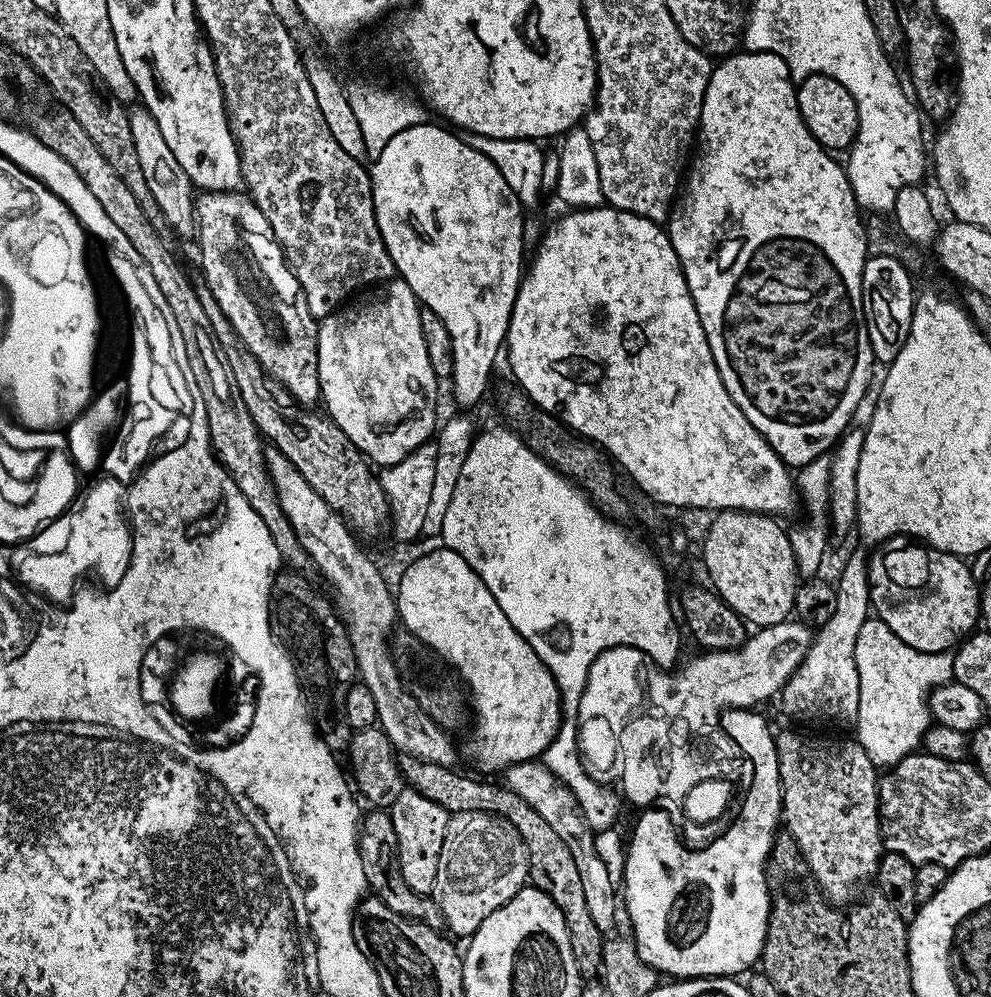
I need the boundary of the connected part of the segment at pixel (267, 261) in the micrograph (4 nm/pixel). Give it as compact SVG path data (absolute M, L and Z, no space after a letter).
M201 191L196 196L196 235L195 243L200 243L200 268L204 271L203 283L210 290L210 294L214 294L214 298L218 302L218 306L222 310L222 314L226 314L226 318L230 322L230 326L234 326L234 330L238 334L238 338L242 338L242 342L246 344L250 350L250 354L254 354L254 358L258 360L261 367L274 377L275 380L289 392L293 400L297 402L305 402L304 400L320 400L320 383L318 382L318 346L316 345L316 326L317 317L310 314L310 306L306 306L306 298L300 289L300 283L292 269L288 267L288 260L284 257L284 249L277 242L274 230L270 226L270 222L266 218L266 214L262 214L262 210L258 207L255 200L247 195L240 196L239 191L235 192L206 192Z

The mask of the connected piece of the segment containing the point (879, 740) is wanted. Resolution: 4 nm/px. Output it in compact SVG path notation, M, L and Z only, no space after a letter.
M878 618L865 619L856 643L856 665L860 697L854 721L855 739L860 742L877 769L887 770L902 758L913 755L924 736L923 751L943 760L964 762L970 756L967 733L935 723L930 725L927 699L936 685L949 682L952 676L951 651L919 652L906 646L886 622Z

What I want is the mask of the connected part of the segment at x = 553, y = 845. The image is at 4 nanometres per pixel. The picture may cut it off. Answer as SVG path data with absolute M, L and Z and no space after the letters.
M404 756L400 760L400 772L404 776L407 787L413 788L418 794L430 798L432 802L438 802L450 814L457 812L490 812L501 820L508 820L514 830L522 838L526 846L528 855L528 880L531 887L542 890L554 898L554 906L562 910L562 918L566 921L566 934L570 934L570 950L574 953L574 962L578 966L581 977L592 978L601 971L605 961L606 940L605 933L598 930L598 925L591 918L590 910L586 906L586 898L582 891L582 881L578 874L576 863L570 854L570 846L562 842L553 828L518 794L514 794L509 788L505 788L501 783L490 784L489 779L474 780L470 776L463 776L452 768L443 768L437 764L431 764L425 760L419 760L413 756Z

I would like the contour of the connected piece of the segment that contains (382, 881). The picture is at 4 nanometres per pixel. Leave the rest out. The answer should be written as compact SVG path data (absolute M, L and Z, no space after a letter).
M368 810L360 821L360 857L362 858L362 874L366 874L366 882L371 895L381 900L394 914L404 916L407 920L419 920L421 924L436 926L441 923L440 909L435 899L418 894L406 886L400 873L400 861L396 858L398 850L398 834L394 834L394 822L391 815L384 810Z

